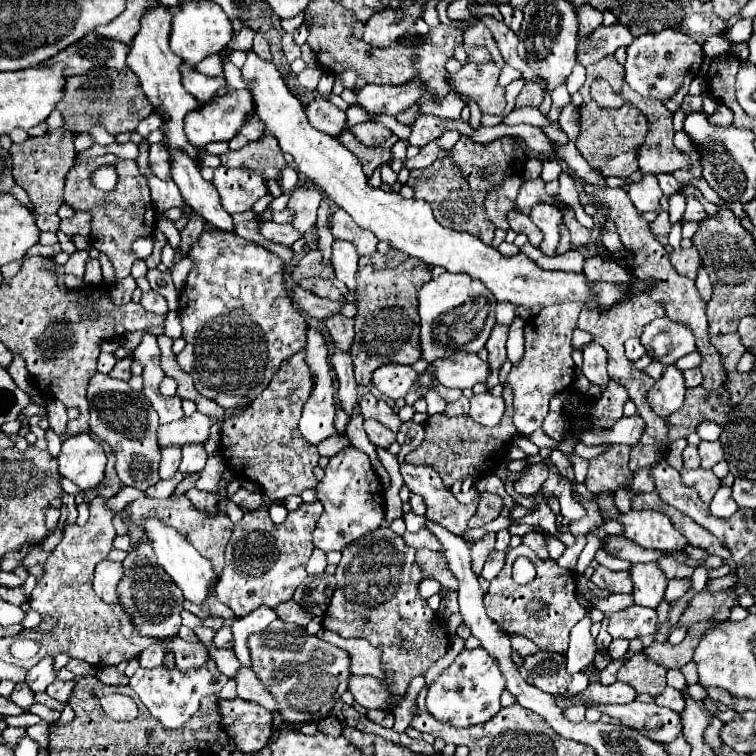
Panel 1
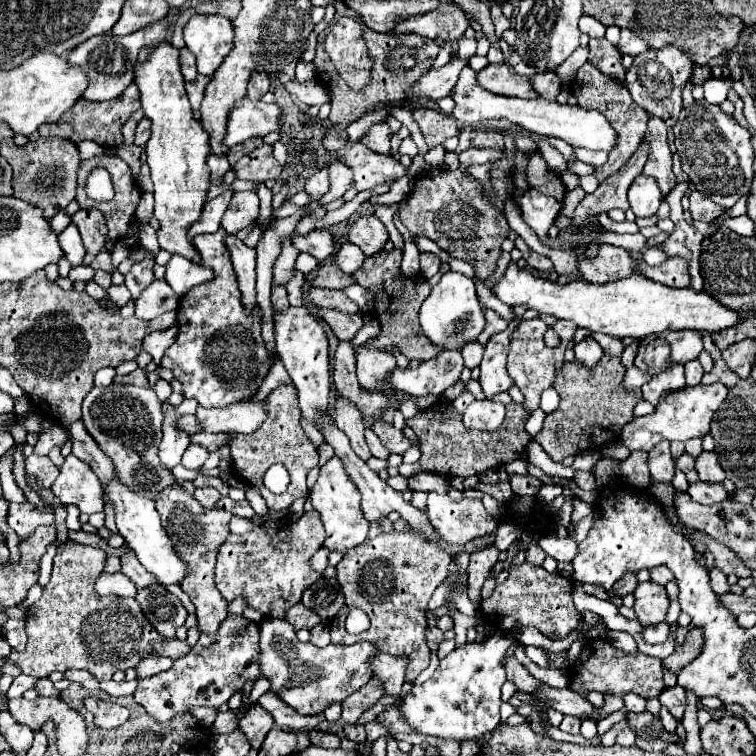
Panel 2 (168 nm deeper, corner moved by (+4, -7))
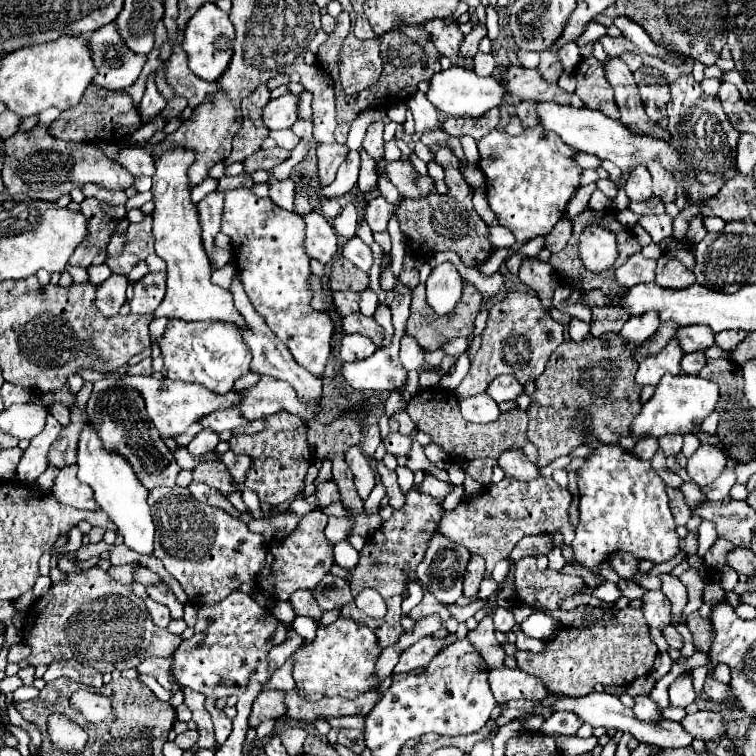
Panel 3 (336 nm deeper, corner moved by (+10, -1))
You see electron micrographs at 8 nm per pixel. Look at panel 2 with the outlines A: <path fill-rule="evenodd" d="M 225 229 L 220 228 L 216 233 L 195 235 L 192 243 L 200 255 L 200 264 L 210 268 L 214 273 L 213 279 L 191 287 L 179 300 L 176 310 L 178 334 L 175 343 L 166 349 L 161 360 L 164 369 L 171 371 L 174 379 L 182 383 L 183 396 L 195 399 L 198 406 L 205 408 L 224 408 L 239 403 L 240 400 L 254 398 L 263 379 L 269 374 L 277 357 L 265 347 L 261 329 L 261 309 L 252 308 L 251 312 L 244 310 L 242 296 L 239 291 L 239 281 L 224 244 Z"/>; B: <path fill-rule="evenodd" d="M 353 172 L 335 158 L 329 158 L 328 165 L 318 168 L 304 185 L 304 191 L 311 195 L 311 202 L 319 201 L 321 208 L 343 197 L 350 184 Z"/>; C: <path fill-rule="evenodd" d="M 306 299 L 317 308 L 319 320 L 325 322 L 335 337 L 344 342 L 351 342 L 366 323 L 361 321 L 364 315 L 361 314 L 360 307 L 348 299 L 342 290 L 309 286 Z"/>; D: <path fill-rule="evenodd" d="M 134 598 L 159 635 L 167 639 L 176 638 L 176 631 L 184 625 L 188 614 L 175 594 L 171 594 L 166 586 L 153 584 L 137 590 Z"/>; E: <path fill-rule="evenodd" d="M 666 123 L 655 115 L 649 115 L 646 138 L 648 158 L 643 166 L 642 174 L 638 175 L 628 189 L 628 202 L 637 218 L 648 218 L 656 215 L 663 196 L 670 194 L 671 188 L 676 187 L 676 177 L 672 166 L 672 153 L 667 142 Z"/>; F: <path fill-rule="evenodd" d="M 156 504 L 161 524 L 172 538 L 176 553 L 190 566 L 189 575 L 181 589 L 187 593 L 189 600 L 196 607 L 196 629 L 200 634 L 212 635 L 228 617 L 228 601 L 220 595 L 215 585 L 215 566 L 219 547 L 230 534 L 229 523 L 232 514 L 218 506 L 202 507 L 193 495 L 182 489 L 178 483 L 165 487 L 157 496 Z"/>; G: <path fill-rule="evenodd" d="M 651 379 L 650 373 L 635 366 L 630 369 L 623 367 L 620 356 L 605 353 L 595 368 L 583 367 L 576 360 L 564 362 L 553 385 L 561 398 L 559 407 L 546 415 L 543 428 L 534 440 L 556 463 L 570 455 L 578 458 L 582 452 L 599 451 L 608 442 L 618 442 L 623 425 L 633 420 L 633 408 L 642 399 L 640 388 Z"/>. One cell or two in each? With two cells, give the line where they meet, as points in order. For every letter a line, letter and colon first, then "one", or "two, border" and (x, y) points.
A: one
B: two, border (325, 167), (329, 178), (329, 185), (319, 200)
C: two, border (317, 308), (323, 306), (342, 312), (360, 313)
D: one
E: two, border (642, 174), (652, 176), (663, 195)
F: one
G: two, border (626, 369), (621, 384), (627, 389), (639, 388)

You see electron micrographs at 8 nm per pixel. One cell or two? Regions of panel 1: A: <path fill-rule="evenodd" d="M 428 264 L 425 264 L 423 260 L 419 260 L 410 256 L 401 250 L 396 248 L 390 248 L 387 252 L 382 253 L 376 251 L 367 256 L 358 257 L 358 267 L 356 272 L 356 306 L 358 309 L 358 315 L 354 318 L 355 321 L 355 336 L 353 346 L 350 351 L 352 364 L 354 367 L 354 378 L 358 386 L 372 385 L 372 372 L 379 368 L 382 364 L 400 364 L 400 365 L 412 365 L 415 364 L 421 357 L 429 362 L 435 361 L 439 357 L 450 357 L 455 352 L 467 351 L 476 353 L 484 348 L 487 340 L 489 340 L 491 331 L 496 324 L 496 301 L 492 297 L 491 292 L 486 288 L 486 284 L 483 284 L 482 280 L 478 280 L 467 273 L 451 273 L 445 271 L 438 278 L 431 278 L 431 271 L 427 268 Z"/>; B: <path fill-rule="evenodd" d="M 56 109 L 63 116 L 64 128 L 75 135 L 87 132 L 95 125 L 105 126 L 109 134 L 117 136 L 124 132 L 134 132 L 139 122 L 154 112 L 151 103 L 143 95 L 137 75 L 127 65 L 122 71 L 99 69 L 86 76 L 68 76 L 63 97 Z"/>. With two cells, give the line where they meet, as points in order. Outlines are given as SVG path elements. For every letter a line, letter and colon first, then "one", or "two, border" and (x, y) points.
A: two, border (432, 279), (427, 281), (417, 292), (419, 345), (422, 356)
B: one

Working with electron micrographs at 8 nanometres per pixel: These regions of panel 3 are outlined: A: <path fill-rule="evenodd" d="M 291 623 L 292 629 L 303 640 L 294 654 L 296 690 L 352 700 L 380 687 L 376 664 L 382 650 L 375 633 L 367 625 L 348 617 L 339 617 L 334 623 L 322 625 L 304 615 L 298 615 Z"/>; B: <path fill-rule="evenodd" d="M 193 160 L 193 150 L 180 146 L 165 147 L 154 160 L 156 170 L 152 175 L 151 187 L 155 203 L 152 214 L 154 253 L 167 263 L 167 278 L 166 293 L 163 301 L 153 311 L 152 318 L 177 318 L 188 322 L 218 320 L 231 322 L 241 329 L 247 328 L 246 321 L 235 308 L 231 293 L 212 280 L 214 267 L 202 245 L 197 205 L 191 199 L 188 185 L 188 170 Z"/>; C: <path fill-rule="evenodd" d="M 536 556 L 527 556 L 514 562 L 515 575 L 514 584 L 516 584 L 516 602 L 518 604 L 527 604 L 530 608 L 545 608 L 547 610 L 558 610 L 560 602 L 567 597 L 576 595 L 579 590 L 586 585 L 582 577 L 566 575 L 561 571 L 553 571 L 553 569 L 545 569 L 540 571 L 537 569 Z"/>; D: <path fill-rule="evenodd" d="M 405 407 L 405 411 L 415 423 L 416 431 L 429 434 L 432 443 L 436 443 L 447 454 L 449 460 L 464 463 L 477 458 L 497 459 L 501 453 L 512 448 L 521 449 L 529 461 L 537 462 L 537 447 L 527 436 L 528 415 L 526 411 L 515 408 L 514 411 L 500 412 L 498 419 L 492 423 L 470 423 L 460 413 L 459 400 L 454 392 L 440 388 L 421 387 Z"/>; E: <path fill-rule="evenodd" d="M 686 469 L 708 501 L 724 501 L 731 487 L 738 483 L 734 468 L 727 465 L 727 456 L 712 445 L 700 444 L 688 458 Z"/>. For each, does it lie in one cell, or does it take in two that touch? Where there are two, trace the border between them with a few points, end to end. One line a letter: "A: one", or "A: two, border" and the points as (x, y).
A: two, border (319, 623), (315, 630), (316, 635), (314, 638), (302, 646)
B: one
C: one
D: one
E: two, border (727, 465), (711, 483), (701, 487)

